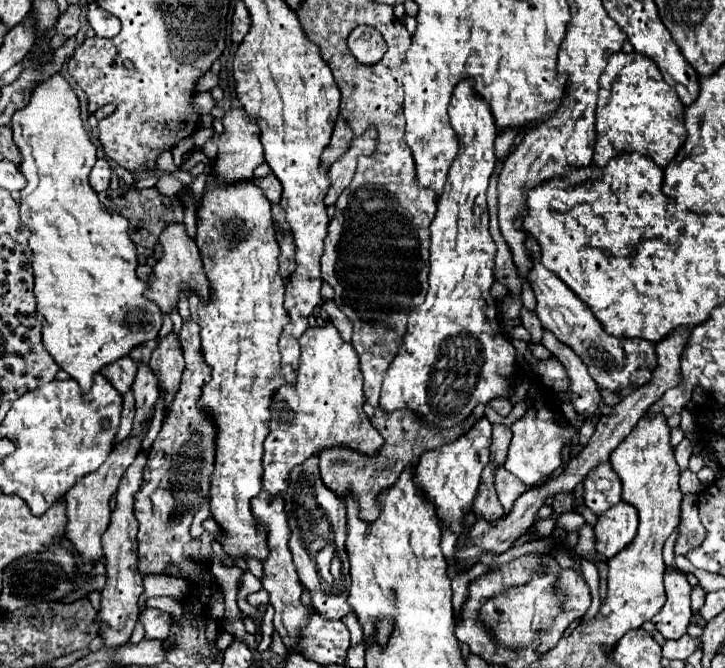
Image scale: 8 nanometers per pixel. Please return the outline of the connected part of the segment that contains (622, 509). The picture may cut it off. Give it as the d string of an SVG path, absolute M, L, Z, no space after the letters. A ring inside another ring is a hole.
M620 501L610 507L594 527L596 533L596 551L600 551L606 559L622 551L636 535L638 529L638 513L636 507Z

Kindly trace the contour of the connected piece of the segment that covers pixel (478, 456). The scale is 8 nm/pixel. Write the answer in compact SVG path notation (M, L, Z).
M482 417L468 433L460 435L454 443L442 445L438 449L426 451L416 467L416 483L422 487L422 493L434 501L436 511L440 513L440 521L444 525L450 525L452 531L460 533L464 513L472 507L472 501L478 493L480 475L484 467L490 463L490 437L492 437L492 425L486 417Z

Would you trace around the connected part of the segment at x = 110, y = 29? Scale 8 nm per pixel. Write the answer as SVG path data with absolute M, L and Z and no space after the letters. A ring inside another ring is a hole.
M94 3L88 5L88 23L98 37L114 37L120 31L120 21L112 13L98 9Z

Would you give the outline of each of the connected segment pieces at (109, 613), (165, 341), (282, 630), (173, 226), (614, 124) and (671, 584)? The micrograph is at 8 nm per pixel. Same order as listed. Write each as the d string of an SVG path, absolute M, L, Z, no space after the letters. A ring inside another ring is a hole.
M140 453L124 473L122 485L118 487L116 493L116 509L112 513L110 529L106 531L106 537L102 541L106 567L108 567L106 569L108 583L102 589L102 609L98 611L98 625L100 625L100 635L106 639L106 647L118 647L130 639L138 615L138 597L144 591L142 575L138 571L138 549L136 549L138 521L134 517L134 495L142 485L144 463L146 463L146 453Z
M168 333L166 337L162 337L148 365L152 365L160 381L160 387L166 391L166 409L168 409L172 395L178 391L178 381L184 369L184 353L180 347L180 337L176 333Z
M264 489L250 501L252 505L252 515L258 521L258 529L266 531L266 541L268 541L268 557L262 561L264 565L264 575L262 575L262 587L270 593L270 603L276 609L274 615L274 627L280 633L282 641L286 647L296 649L296 639L298 639L298 629L302 625L302 621L306 621L306 613L312 613L314 609L306 609L300 603L300 595L302 595L302 583L298 581L298 573L294 569L292 557L290 557L290 549L288 549L288 539L290 539L290 529L288 529L288 521L286 521L286 513L284 513L284 501L282 495L270 495Z
M166 223L164 231L160 235L160 245L162 245L162 257L152 267L152 275L150 275L150 281L148 281L148 291L144 293L144 297L154 301L164 313L170 313L178 305L178 289L180 287L184 291L194 289L196 293L202 293L206 289L206 295L208 295L206 277L202 277L200 251L198 251L196 241L186 233L184 223Z
M610 53L606 57L606 69L600 75L600 95L596 107L596 141L594 141L594 165L606 165L622 151L640 151L652 157L660 167L666 167L674 153L686 141L686 129L682 129L682 101L666 81L660 69L640 53Z
M666 567L664 573L664 587L666 587L666 603L658 615L654 615L652 623L666 639L678 639L686 633L690 625L690 583L686 575L678 569Z

